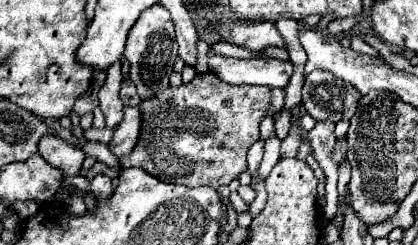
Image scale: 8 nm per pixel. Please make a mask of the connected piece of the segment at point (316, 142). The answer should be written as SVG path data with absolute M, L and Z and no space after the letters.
M320 121L316 123L314 129L308 131L308 143L312 147L312 153L316 161L320 163L324 175L326 175L326 205L324 205L324 217L328 221L334 219L336 209L338 209L338 191L336 191L336 181L338 181L338 167L332 161L332 149L336 145L336 135L334 135L334 123L332 121Z

